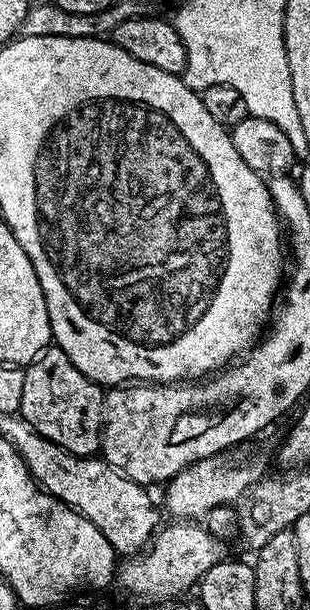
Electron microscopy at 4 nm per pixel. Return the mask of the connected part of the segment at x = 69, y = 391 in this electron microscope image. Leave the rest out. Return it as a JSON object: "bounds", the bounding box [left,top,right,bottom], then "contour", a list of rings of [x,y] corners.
{"bounds":[19,348,105,458],"contour":[[[48,348],[24,369],[25,389],[19,414],[45,440],[65,448],[70,454],[89,458],[100,453],[103,445],[105,390],[89,380],[58,348]]]}

